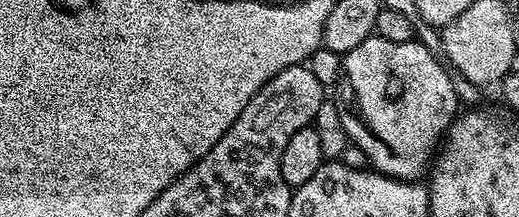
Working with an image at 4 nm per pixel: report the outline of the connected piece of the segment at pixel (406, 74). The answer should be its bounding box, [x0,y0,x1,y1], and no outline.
[337,35,461,181]

